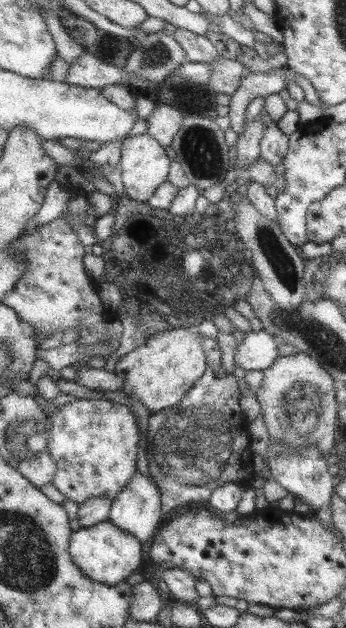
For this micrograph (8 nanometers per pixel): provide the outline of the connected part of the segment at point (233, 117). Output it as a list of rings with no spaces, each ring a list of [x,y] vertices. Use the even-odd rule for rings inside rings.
[[[276,66],[273,70],[257,74],[246,73],[229,96],[227,117],[231,130],[239,135],[247,127],[245,113],[251,99],[277,93],[286,87],[286,82],[292,75],[293,72],[285,66]]]

